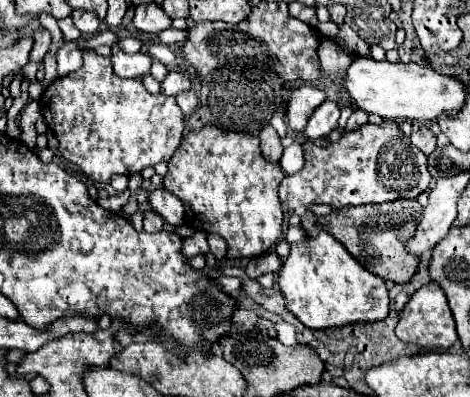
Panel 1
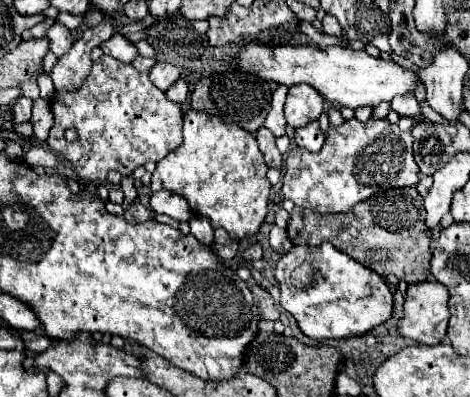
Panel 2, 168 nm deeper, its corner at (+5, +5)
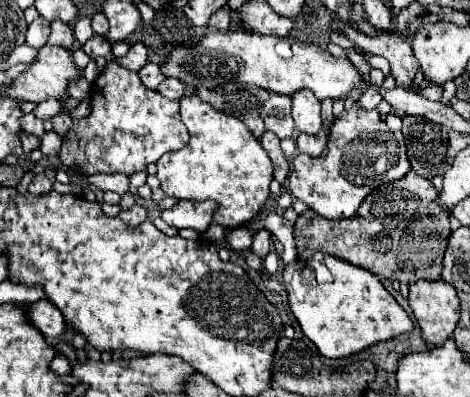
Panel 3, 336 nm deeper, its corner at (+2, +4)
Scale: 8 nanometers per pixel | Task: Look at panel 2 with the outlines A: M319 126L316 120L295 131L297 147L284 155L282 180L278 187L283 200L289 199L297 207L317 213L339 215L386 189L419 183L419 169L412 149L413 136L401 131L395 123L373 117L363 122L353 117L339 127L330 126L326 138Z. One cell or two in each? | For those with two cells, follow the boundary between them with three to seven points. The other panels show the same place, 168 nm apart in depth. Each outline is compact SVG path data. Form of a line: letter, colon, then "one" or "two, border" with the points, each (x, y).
A: two, border (326, 138), (322, 146), (314, 152), (297, 146)

